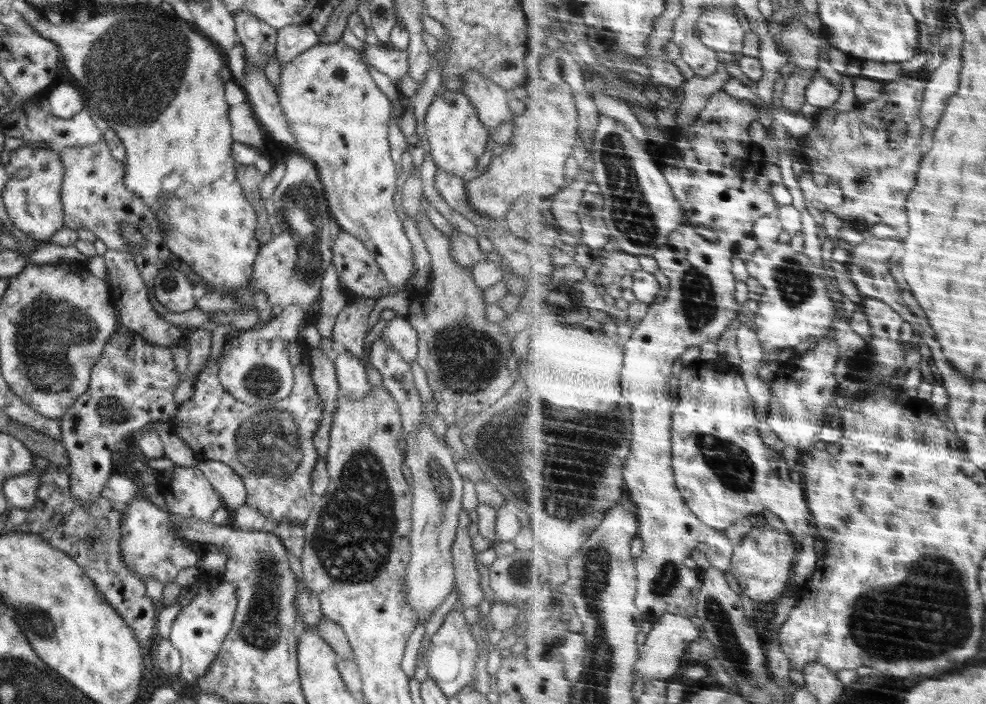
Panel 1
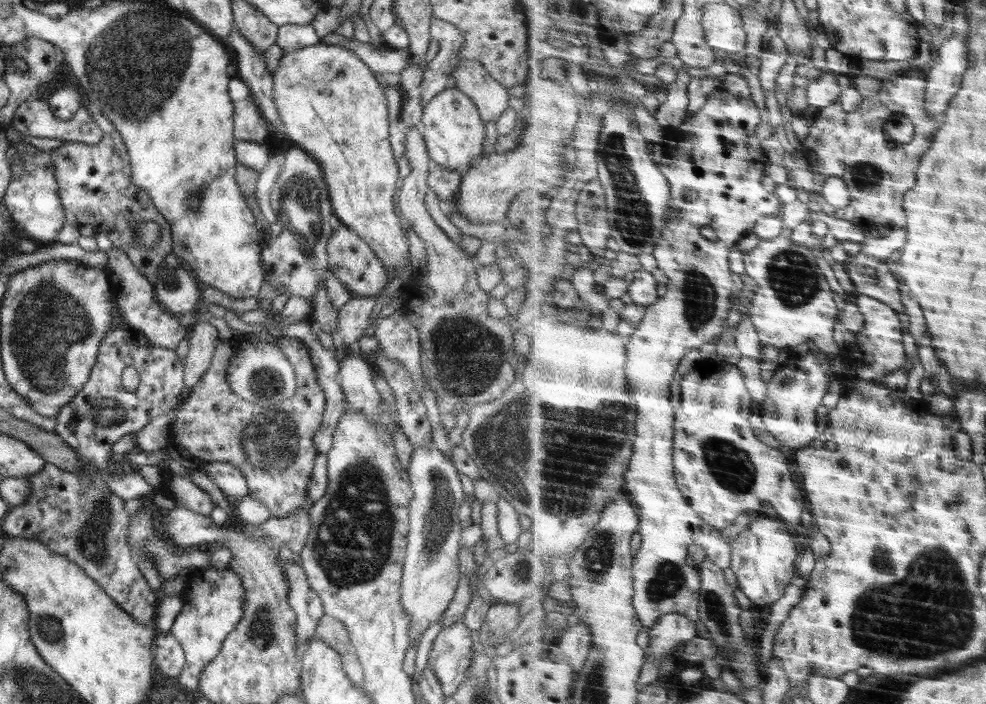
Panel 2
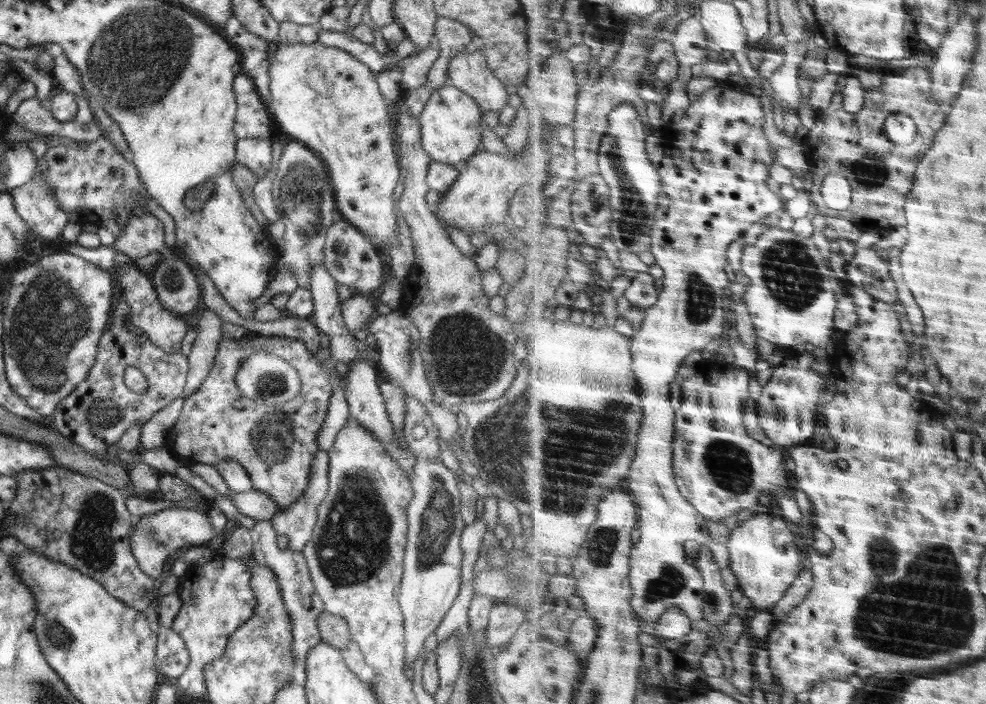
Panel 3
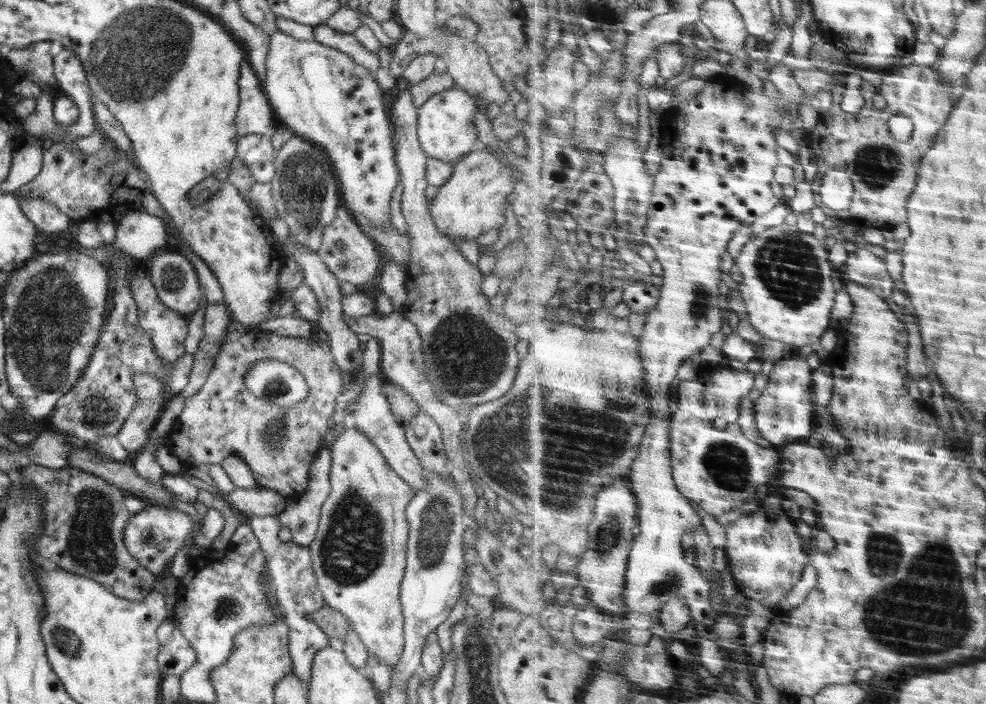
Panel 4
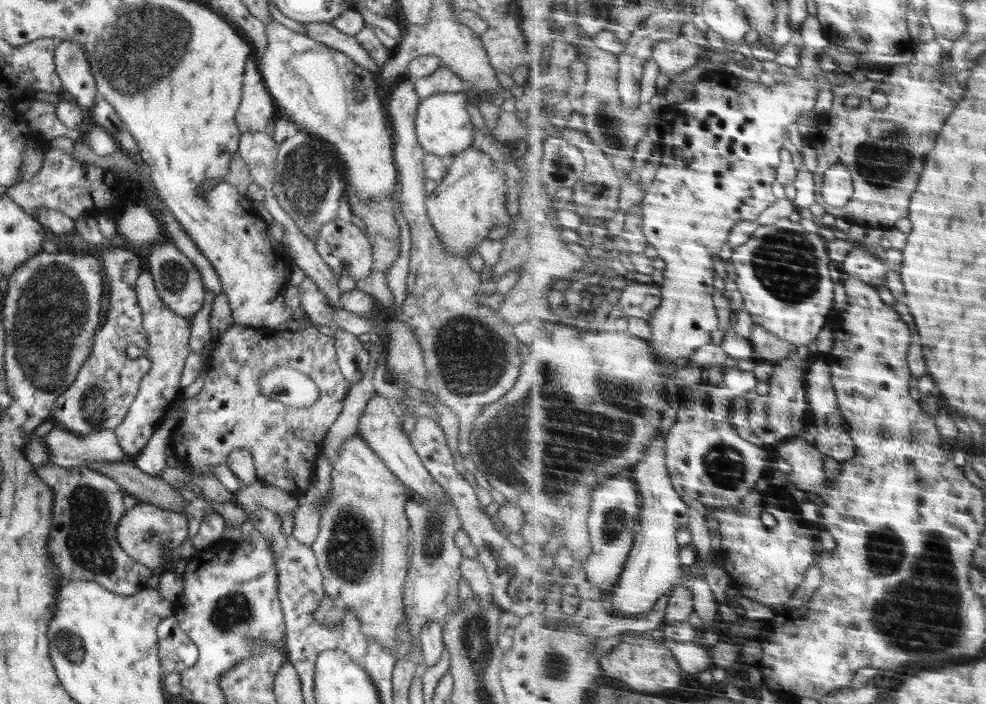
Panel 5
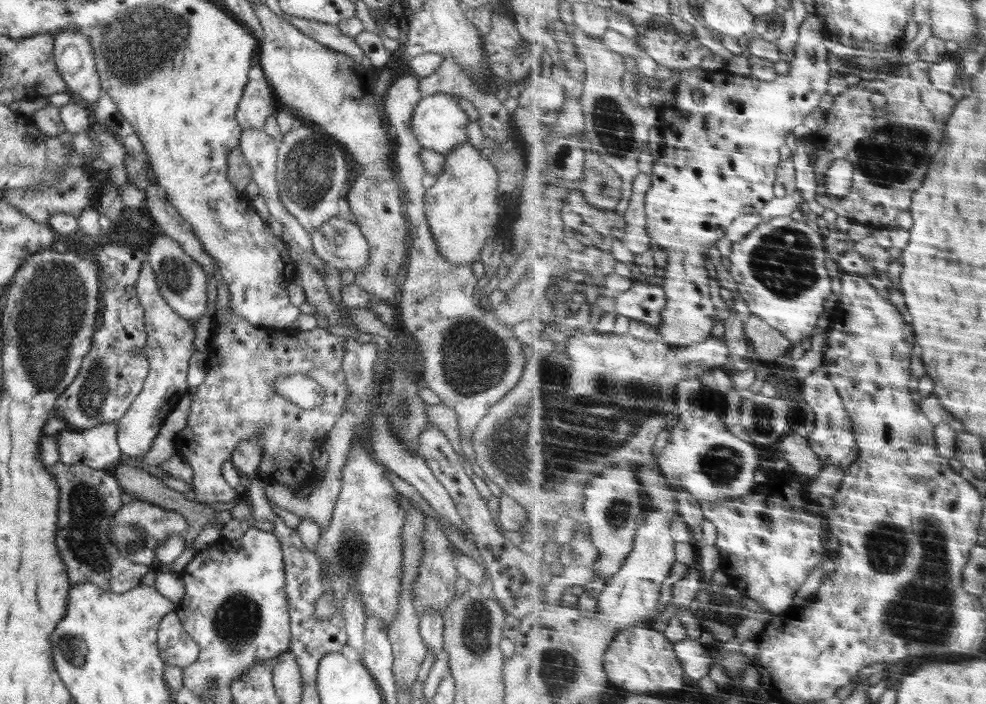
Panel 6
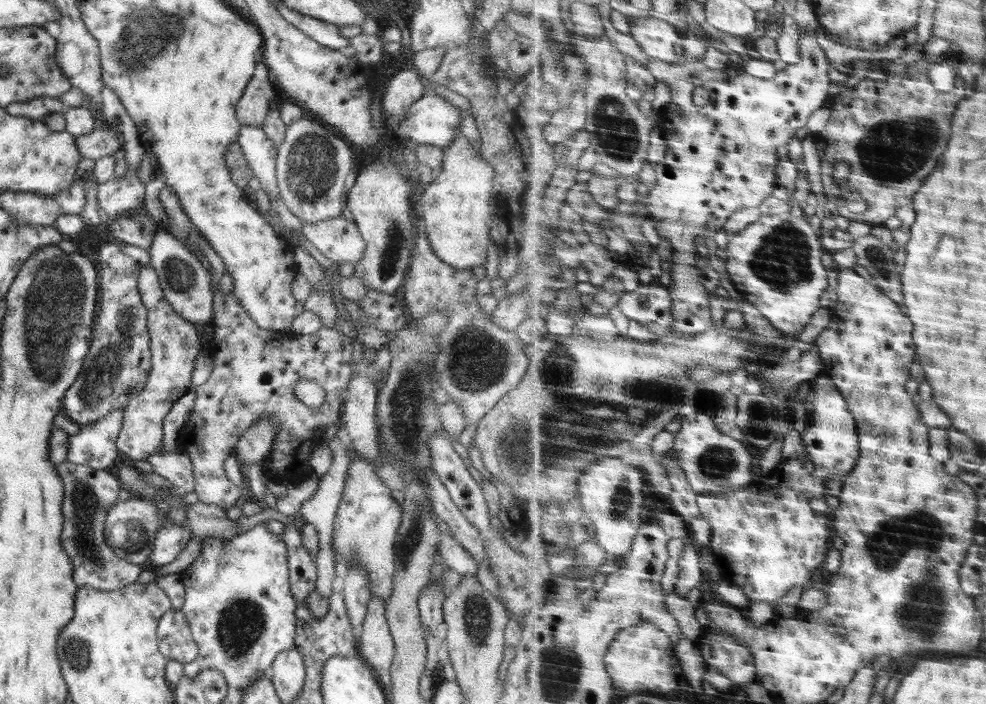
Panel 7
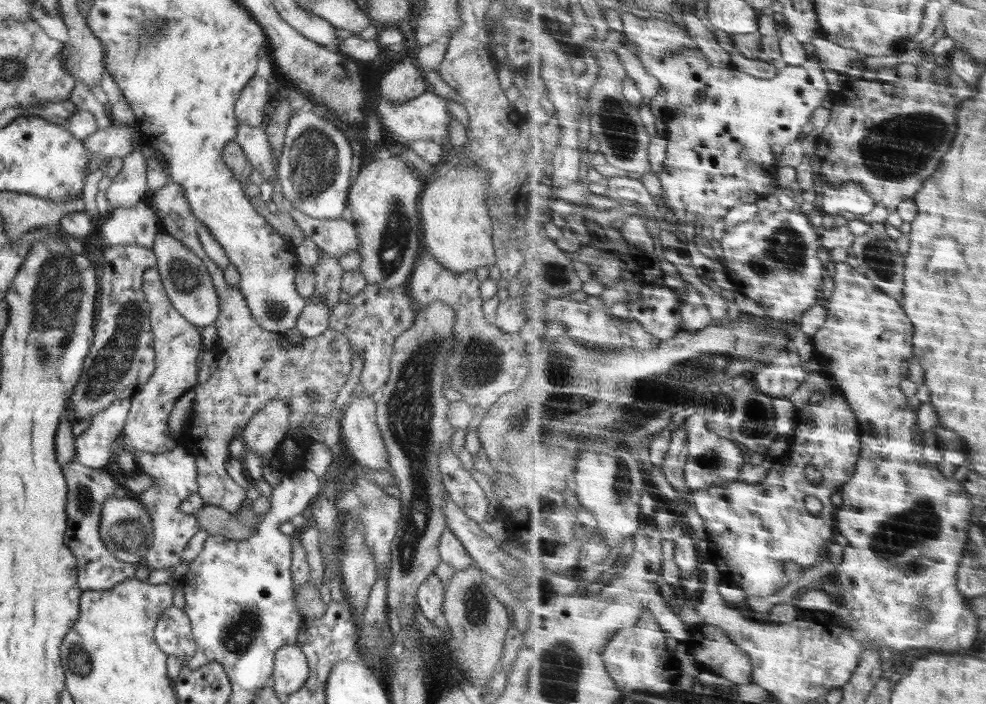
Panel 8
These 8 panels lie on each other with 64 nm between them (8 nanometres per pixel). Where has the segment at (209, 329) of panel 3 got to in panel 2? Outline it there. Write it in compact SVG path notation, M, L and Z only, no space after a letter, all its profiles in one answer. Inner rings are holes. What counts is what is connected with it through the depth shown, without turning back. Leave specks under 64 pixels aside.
M210 321L198 322L188 338L189 352L184 358L184 383L190 391L210 368L216 345L221 341Z

